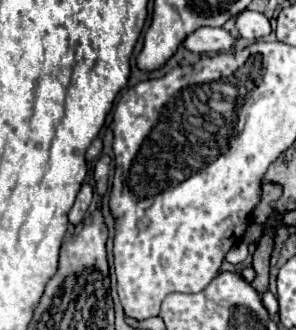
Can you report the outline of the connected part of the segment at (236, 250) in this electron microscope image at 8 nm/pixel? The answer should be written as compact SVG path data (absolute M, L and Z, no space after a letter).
M240 242L226 254L226 260L232 262L232 264L240 264L240 262L246 260L246 256L248 256L248 246L244 242Z

